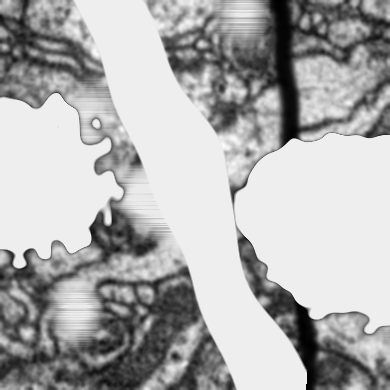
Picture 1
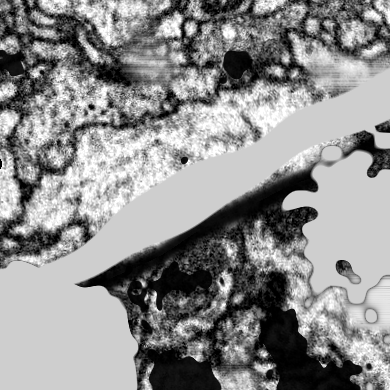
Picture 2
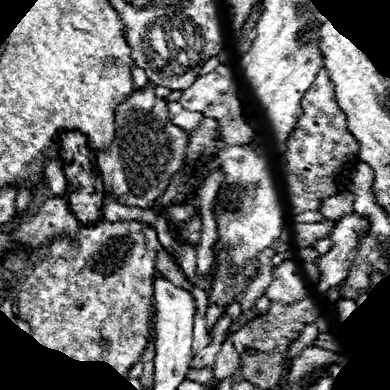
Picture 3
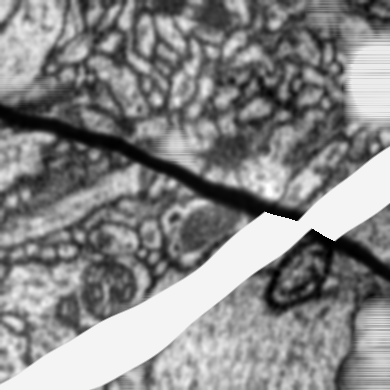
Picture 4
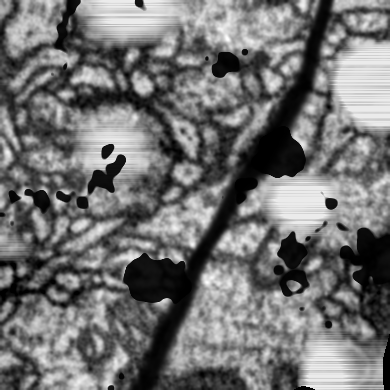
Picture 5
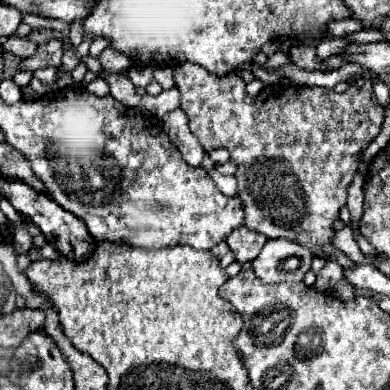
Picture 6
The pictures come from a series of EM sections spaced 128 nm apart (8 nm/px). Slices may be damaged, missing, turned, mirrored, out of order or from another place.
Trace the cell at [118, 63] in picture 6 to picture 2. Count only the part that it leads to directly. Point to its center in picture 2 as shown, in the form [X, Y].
[193, 84]

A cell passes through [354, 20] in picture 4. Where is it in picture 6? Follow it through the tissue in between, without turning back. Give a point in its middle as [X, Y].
[1, 20]

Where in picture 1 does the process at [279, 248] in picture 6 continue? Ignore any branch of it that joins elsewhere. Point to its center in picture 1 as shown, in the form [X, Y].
[122, 292]

